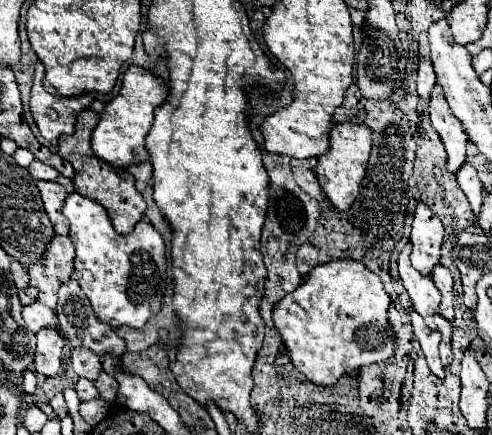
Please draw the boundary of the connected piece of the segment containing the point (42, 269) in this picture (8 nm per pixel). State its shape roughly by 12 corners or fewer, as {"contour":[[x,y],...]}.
{"contour":[[56,235],[42,261],[28,267],[38,301],[56,308],[72,277],[74,245]]}

